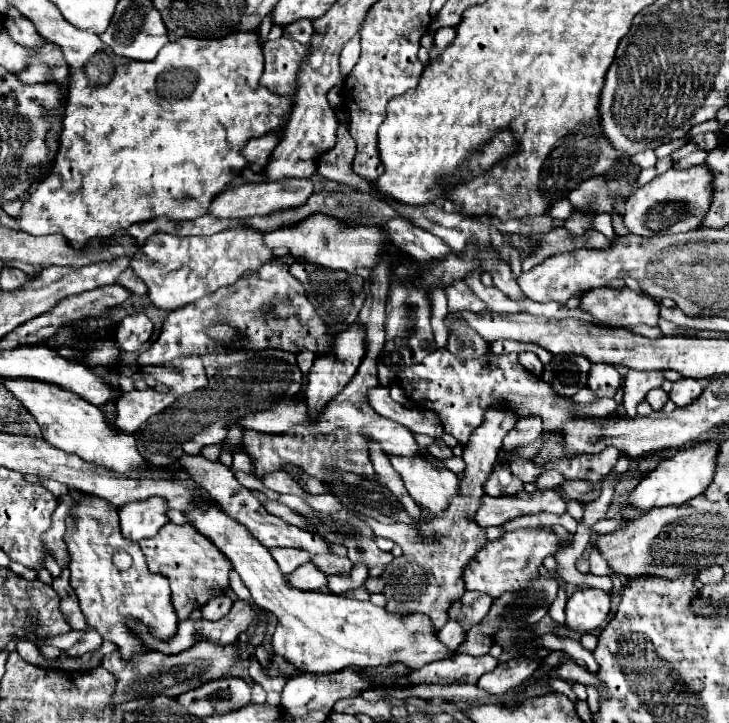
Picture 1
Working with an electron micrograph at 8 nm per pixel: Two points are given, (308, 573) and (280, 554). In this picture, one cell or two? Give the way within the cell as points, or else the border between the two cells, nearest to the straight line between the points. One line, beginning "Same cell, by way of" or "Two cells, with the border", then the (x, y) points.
Two cells, with the border (286, 575), (289, 575), (291, 574), (291, 572), (294, 572), (299, 566), (302, 566), (303, 564), (312, 561)

